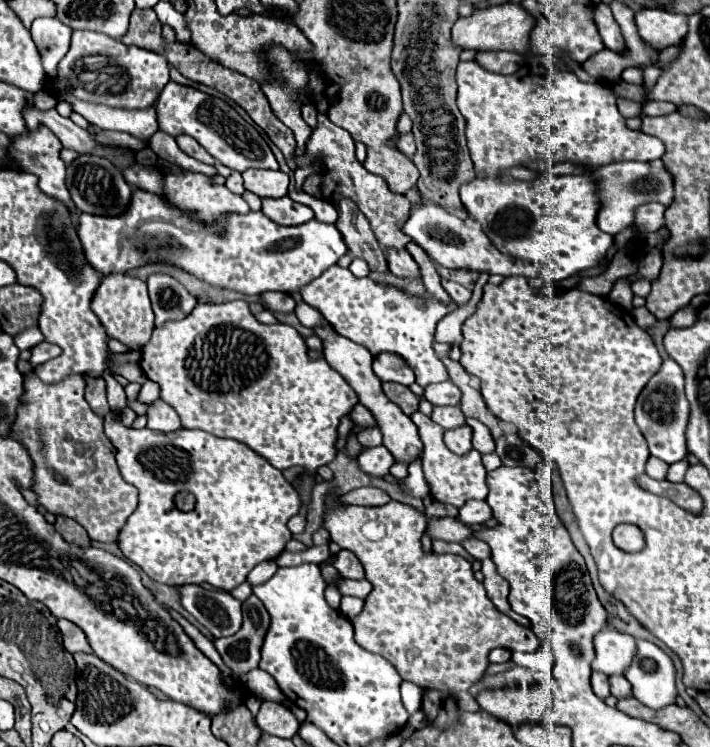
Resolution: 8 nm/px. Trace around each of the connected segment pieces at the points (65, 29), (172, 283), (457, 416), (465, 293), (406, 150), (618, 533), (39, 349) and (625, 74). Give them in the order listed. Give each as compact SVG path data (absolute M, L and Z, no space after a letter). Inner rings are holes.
M38 17L36 21L32 21L30 33L42 55L46 75L54 79L56 67L60 59L66 55L70 47L70 37L74 31L56 17Z
M150 275L148 291L156 315L156 327L164 325L166 321L184 319L196 307L196 299L184 289L182 283L178 283L170 275Z
M446 405L446 407L434 407L432 421L442 425L444 429L454 429L454 427L464 425L466 417L464 417L464 413L460 413L458 405L456 407L454 405Z
M442 281L442 287L448 291L448 295L458 303L458 305L466 305L472 297L472 291L468 291L466 287L458 285L458 283L452 283L452 281Z
M406 133L406 135L402 135L400 139L398 139L398 143L396 143L396 147L406 155L406 157L412 157L414 153L416 153L416 145L414 145L414 137L412 137L412 133Z
M618 525L612 533L612 539L622 551L632 553L644 549L644 533L640 533L636 525Z
M38 343L38 345L32 349L32 359L30 359L30 363L32 363L32 367L36 367L36 365L44 363L46 359L58 357L60 353L62 353L62 349L60 349L58 345L52 345L52 343Z
M628 67L622 73L622 80L635 85L640 85L644 83L642 69L640 67Z

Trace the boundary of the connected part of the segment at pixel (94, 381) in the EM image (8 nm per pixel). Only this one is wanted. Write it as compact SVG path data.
M84 377L86 379L86 401L92 407L92 411L100 417L104 417L110 407L106 401L106 381L104 377Z

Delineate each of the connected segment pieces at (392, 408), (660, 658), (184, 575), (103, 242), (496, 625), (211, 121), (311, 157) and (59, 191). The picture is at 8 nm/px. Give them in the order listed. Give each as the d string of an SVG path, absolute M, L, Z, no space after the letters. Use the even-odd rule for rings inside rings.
M316 327L316 335L324 343L324 359L330 363L332 369L342 373L342 377L348 381L348 385L356 391L360 403L366 405L372 411L372 415L376 417L378 427L384 435L384 447L394 455L396 461L410 463L410 461L418 459L420 451L422 451L422 441L420 441L420 435L416 433L416 425L412 423L412 419L406 413L402 413L402 409L398 405L394 405L384 395L384 391L380 387L380 379L372 371L372 353L368 353L368 349L360 347L358 343L348 341L346 337L338 335L332 327Z
M638 641L638 651L624 677L632 683L634 697L650 709L662 709L676 703L678 691L674 663L654 643Z
M110 411L106 417L104 417L104 433L106 437L112 441L112 445L116 447L116 461L118 461L118 467L120 467L120 473L122 477L132 483L138 493L140 493L140 503L136 507L136 511L128 517L126 521L126 527L120 531L120 539L118 539L118 547L122 549L122 553L132 561L136 563L152 581L156 583L164 583L164 585L184 585L184 583L210 583L212 587L218 587L222 591L230 591L234 587L238 587L240 583L244 583L246 575L262 561L270 561L270 559L276 559L286 543L292 539L292 533L288 529L288 519L292 515L298 513L300 509L300 497L296 493L296 489L292 487L290 481L286 481L286 477L282 475L280 469L268 465L268 461L264 461L264 457L260 457L258 453L252 453L252 449L248 449L248 445L240 443L240 441L232 441L232 439L220 439L216 435L210 435L210 433L204 433L204 431L190 431L190 429L176 429L176 431L170 431L170 433L162 433L162 431L152 431L148 427L144 429L132 429L132 427L124 427L122 421L120 421L120 415ZM180 491L190 491L194 497L196 497L196 505L192 511L180 511L176 507L176 493Z
M144 189L132 191L132 201L128 209L116 217L92 215L82 213L78 237L84 249L86 261L102 275L108 273L128 273L148 263L166 263L176 265L210 287L218 289L232 289L244 295L258 295L262 291L280 291L280 293L298 293L308 281L320 277L328 267L336 265L342 255L346 255L346 245L342 235L336 231L334 225L320 223L316 219L306 221L304 225L282 227L274 221L268 221L262 211L250 211L246 215L226 213L212 225L202 223L196 211L182 211L176 209L166 197L148 193Z
M332 489L326 495L324 509L324 527L330 533L330 539L342 549L350 549L362 561L366 579L372 583L374 593L364 599L362 613L352 619L354 639L366 651L382 655L388 659L402 679L408 679L422 689L442 689L450 693L468 691L476 683L486 665L488 651L504 647L511 651L511 660L520 653L534 653L540 649L542 641L528 627L518 625L508 615L500 613L492 601L488 601L486 589L476 581L472 565L460 555L426 555L420 547L420 537L424 535L426 513L418 511L412 505L390 501L382 507L356 507L344 505L340 495Z
M168 81L156 101L156 117L160 131L172 137L182 133L192 135L216 161L234 171L242 173L250 167L278 169L278 161L260 131L220 97L212 97L196 87Z
M318 111L318 125L312 129L312 135L308 139L308 145L302 155L294 157L294 163L298 167L306 165L318 165L320 177L322 177L322 197L330 203L336 203L340 199L352 199L358 209L368 217L370 227L378 239L378 243L386 249L404 249L404 245L410 241L410 237L404 237L404 231L400 225L408 219L410 213L410 201L406 195L392 193L392 189L386 187L386 181L382 177L376 177L374 173L368 173L368 169L356 161L354 155L354 141L350 133L328 121L326 113Z
M40 127L38 131L28 131L22 137L14 137L14 145L12 145L12 157L16 157L18 167L26 169L28 173L38 175L38 179L40 179L38 185L40 185L42 193L46 193L48 197L56 197L58 201L64 201L64 205L68 205L68 209L72 211L72 221L74 221L74 229L76 229L78 227L78 209L72 205L70 193L64 185L64 161L60 159L60 151L62 151L62 143L48 127Z

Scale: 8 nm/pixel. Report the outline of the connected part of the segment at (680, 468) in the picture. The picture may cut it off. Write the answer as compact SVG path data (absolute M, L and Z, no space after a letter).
M682 459L682 461L674 463L674 465L670 465L670 469L668 469L668 481L672 481L672 483L684 481L684 475L686 475L688 467L690 467L690 463L688 463L686 459Z

